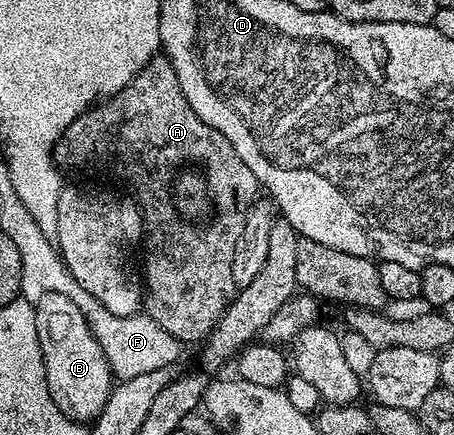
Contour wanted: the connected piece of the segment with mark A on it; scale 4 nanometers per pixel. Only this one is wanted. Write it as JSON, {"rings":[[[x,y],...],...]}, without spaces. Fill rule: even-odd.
{"rings":[[[165,56],[153,58],[119,94],[91,106],[66,129],[66,133],[62,135],[62,141],[56,147],[56,158],[59,163],[67,162],[70,166],[95,166],[98,170],[111,170],[116,177],[123,178],[124,181],[131,182],[134,185],[132,194],[138,203],[138,207],[142,210],[142,220],[146,233],[144,238],[146,259],[142,262],[142,270],[140,266],[140,274],[144,279],[145,313],[160,328],[164,329],[165,332],[170,332],[181,343],[201,343],[212,329],[216,278],[220,277],[221,274],[223,276],[229,275],[230,265],[234,262],[234,254],[238,250],[238,243],[242,241],[242,233],[246,227],[246,214],[259,197],[260,187],[256,176],[252,176],[252,168],[248,168],[248,164],[244,164],[244,160],[240,160],[236,148],[232,148],[232,144],[228,144],[228,140],[224,140],[224,136],[220,136],[220,132],[216,132],[216,128],[204,124],[204,120],[200,120],[200,116],[196,116],[196,112],[192,112],[192,104],[188,104],[188,100],[180,88],[180,80],[176,80],[176,68],[172,68],[172,64]]]}

